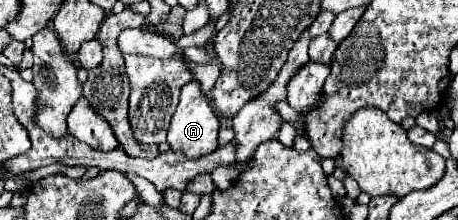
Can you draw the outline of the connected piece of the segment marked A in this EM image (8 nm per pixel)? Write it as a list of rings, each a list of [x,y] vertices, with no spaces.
[[[188,82],[182,88],[180,94],[180,104],[170,120],[170,130],[168,130],[168,144],[172,146],[172,150],[180,150],[186,158],[200,158],[212,150],[216,150],[218,146],[218,116],[214,114],[214,110],[210,108],[210,104],[206,102],[206,96],[200,92],[198,82]]]

